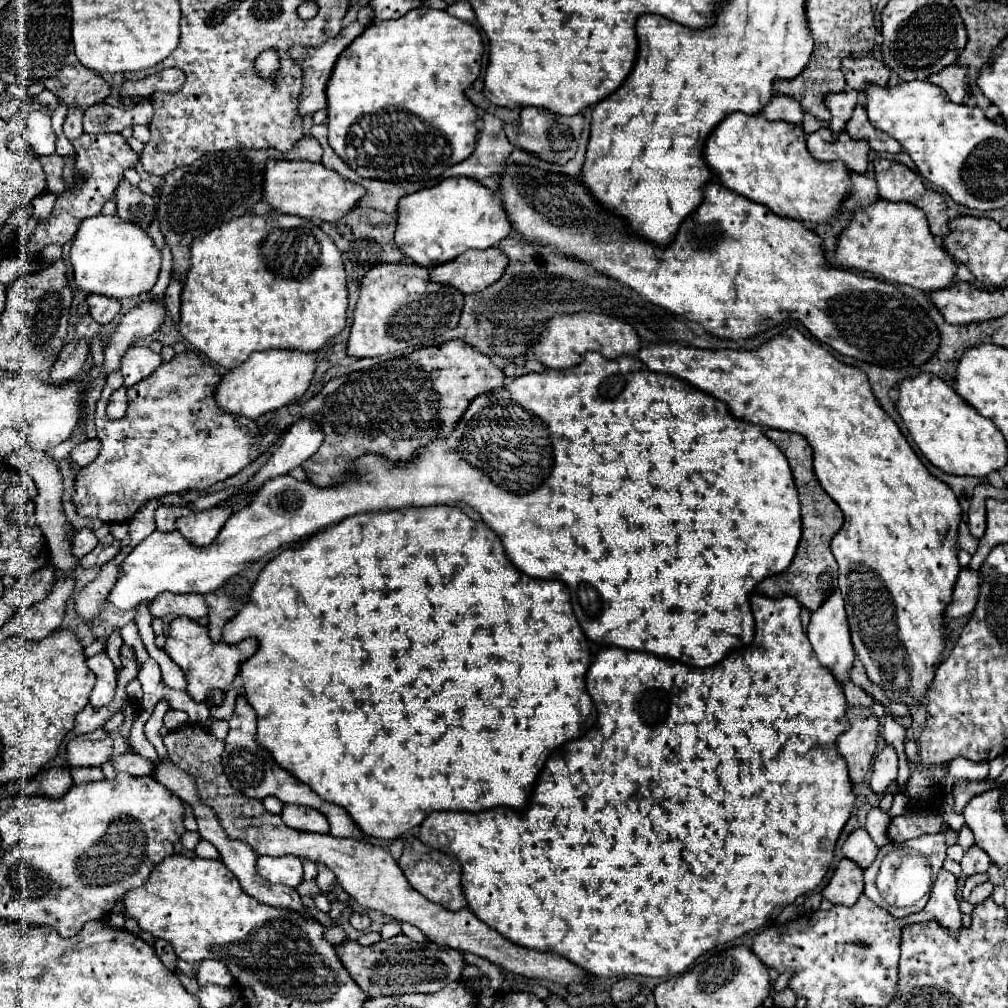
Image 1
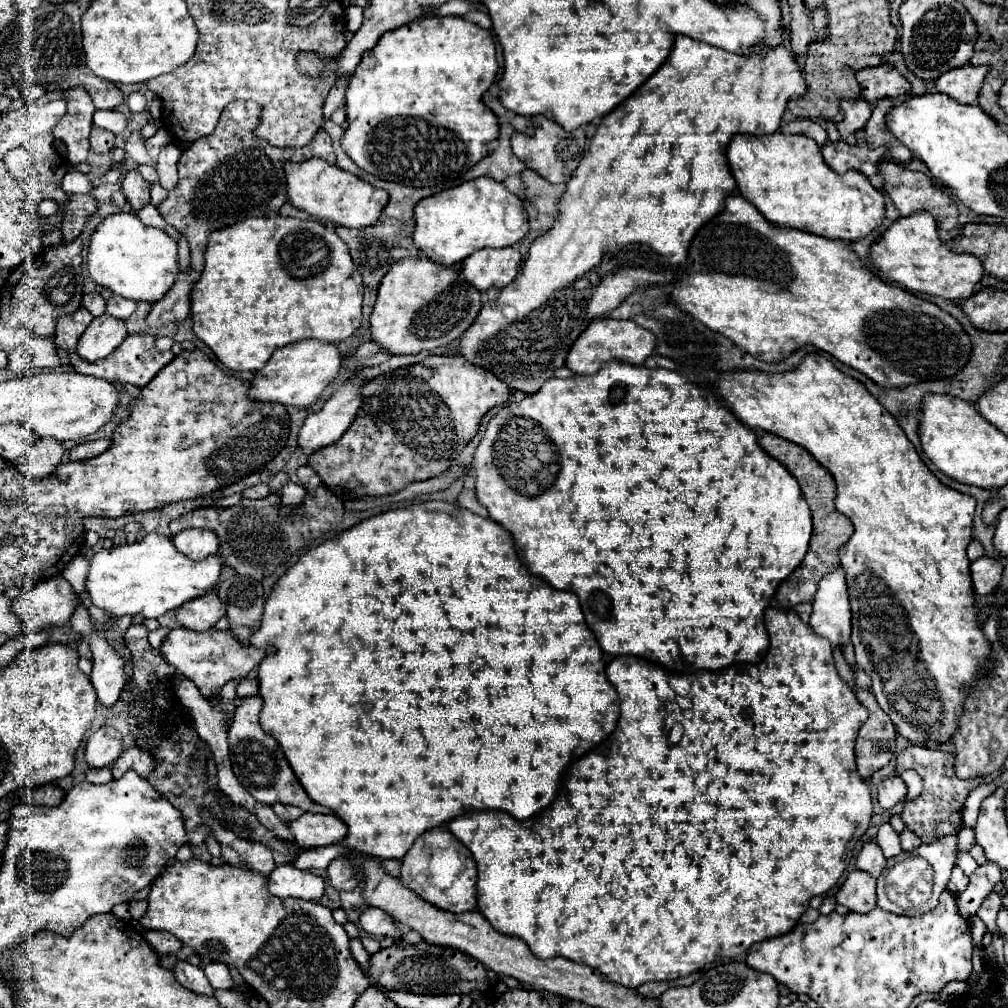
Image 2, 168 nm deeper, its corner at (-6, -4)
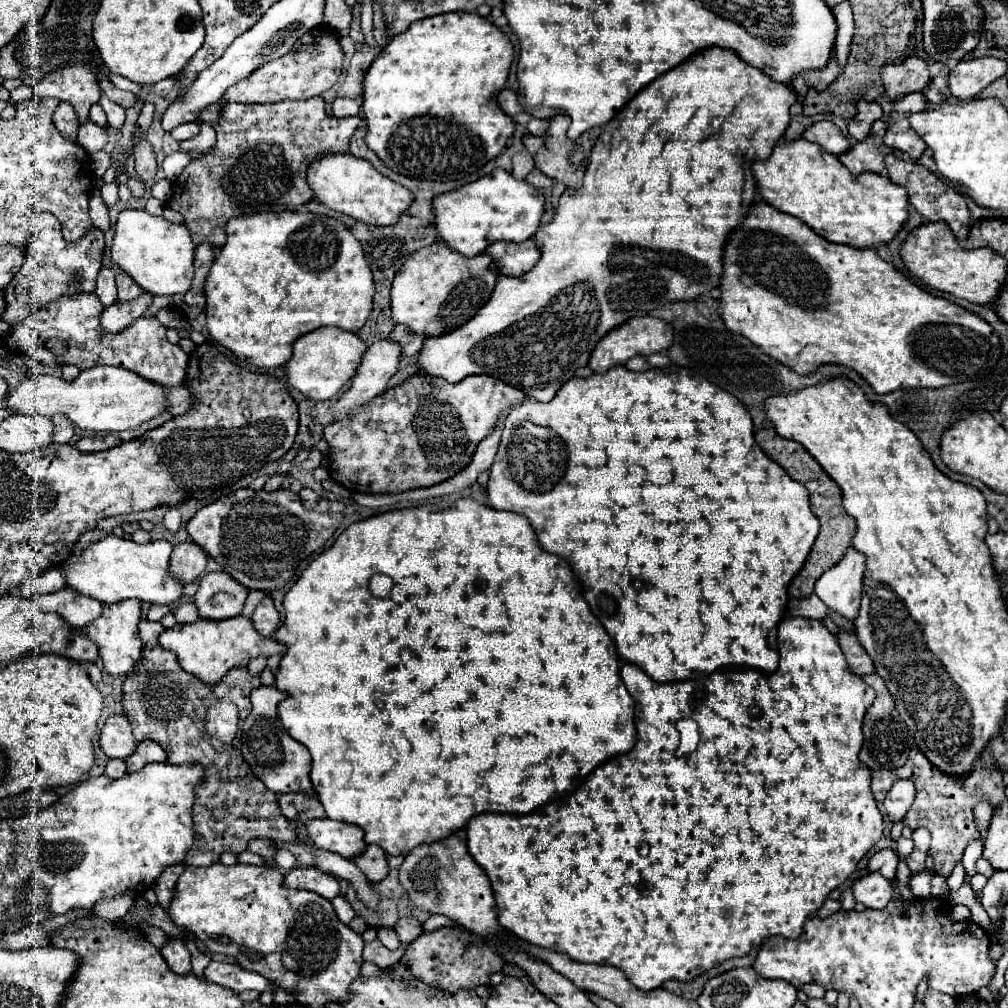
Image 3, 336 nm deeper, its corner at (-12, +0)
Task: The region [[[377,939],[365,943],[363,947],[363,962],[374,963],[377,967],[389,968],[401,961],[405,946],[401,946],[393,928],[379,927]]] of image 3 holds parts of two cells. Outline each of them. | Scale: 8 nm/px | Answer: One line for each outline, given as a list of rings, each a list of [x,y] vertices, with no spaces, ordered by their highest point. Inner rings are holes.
[[[379,927],[377,931],[377,938],[387,949],[396,950],[398,947],[401,947],[401,941],[399,941],[396,932],[393,931],[393,928]]]
[[[377,938],[370,943],[365,943],[363,947],[363,962],[374,963],[374,965],[381,968],[389,968],[389,966],[400,962],[404,953],[405,946],[390,950]]]

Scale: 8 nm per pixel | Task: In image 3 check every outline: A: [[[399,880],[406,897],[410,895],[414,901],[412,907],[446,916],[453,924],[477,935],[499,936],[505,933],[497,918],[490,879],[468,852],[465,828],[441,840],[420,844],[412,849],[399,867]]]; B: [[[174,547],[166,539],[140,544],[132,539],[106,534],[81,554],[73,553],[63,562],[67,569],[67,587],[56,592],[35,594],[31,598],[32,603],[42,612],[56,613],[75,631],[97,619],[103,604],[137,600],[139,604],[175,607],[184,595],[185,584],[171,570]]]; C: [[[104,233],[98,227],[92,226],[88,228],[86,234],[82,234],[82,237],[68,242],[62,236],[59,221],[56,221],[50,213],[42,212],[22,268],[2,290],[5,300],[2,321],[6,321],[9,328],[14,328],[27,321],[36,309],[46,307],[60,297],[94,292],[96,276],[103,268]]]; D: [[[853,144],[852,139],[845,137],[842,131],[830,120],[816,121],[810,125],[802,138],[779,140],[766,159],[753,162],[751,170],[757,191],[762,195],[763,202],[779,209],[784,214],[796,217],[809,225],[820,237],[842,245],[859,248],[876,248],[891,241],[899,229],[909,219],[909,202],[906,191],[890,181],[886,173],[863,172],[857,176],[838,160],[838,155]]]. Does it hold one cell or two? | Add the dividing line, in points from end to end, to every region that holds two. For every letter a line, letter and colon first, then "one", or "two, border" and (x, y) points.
A: one
B: two, border (67, 587), (85, 595), (103, 603)
C: one
D: two, border (802, 138), (817, 142), (837, 156)

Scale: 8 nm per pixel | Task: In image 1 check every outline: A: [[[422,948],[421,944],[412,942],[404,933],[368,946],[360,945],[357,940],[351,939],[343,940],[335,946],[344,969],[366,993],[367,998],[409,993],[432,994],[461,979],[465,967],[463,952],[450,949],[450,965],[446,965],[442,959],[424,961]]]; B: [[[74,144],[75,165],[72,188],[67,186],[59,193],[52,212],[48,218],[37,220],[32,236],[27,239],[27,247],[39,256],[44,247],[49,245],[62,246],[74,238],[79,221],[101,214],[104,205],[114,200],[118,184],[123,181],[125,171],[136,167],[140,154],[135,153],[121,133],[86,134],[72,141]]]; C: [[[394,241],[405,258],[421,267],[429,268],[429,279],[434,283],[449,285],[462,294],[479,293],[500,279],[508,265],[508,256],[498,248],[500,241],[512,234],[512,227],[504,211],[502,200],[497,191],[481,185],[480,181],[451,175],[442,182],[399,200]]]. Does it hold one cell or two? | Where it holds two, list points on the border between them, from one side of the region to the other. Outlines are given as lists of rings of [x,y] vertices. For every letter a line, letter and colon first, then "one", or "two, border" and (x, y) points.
A: one
B: one
C: two, border (497, 247), (495, 245), (484, 249), (470, 248), (452, 260), (442, 262), (430, 269)

